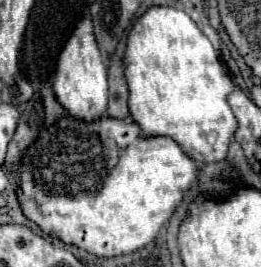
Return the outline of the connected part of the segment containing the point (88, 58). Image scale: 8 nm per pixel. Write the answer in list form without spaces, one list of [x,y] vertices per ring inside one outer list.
[[[81,19],[65,43],[57,59],[53,91],[59,103],[63,103],[63,109],[75,119],[95,121],[107,113],[107,67],[103,65],[101,51],[93,37],[93,23],[89,19]]]

